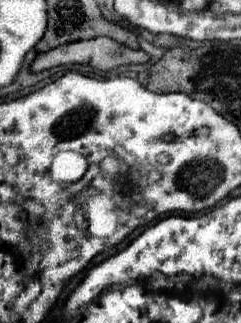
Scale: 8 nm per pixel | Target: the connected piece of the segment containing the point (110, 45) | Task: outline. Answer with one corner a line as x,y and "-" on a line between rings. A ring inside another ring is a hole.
99,36
93,40
61,44
45,54
39,54
31,64
31,72
41,72
63,64
89,64
99,70
111,70
121,64
143,64
143,62
149,62
149,54
145,54
143,50
133,50
107,36

